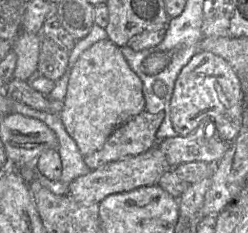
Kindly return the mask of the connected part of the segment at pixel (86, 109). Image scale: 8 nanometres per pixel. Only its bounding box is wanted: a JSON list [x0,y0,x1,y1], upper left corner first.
[59,39,143,156]

